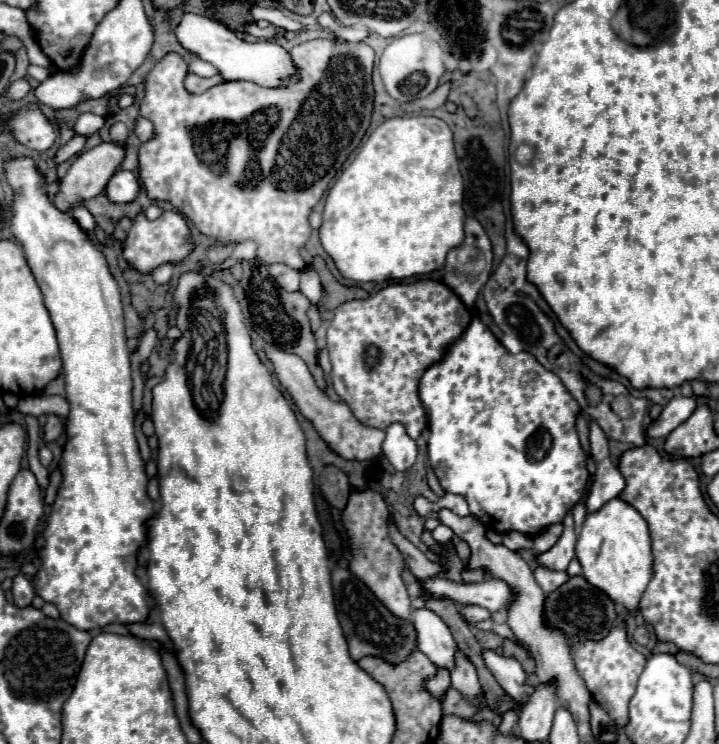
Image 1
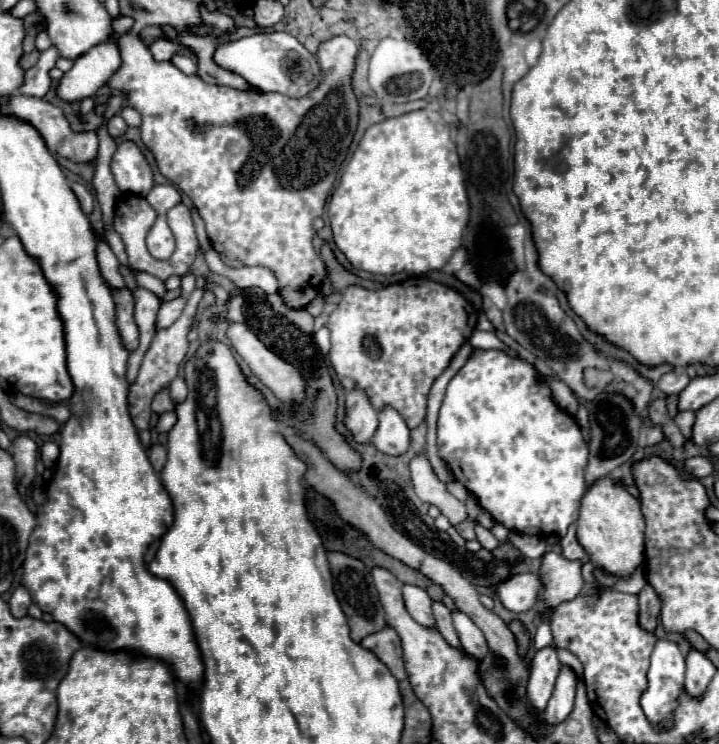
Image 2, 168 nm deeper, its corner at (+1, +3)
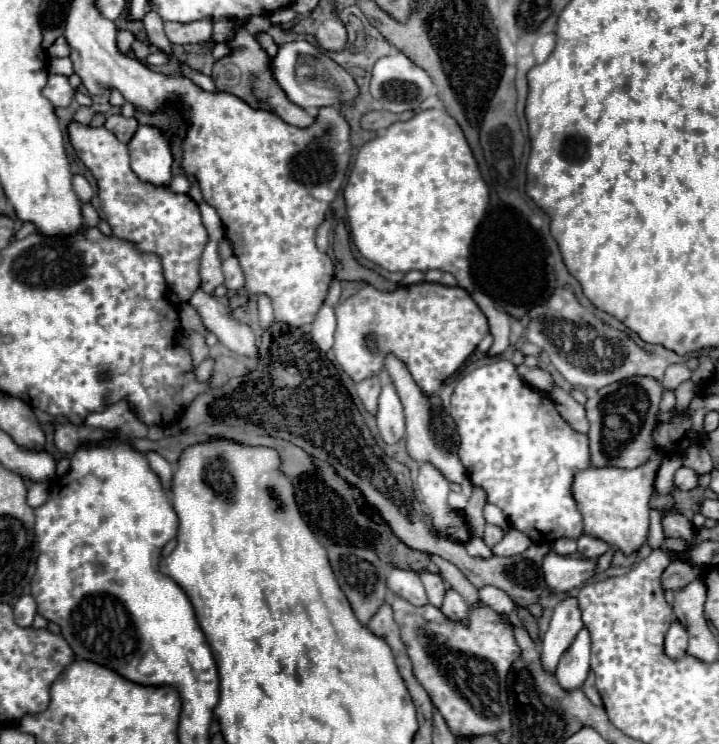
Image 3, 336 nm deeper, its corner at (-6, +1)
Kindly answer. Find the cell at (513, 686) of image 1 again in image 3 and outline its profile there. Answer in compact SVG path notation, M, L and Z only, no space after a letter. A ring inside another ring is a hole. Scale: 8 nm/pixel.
M446 589L446 595L444 595L444 601L442 601L440 609L450 619L458 619L458 621L466 621L468 619L468 605L466 605L466 601L452 589Z

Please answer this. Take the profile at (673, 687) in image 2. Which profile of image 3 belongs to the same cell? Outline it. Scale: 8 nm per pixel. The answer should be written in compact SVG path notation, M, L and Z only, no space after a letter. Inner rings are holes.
M674 621L666 633L666 643L664 643L666 655L672 659L678 659L686 653L686 647L688 647L686 627L680 621Z

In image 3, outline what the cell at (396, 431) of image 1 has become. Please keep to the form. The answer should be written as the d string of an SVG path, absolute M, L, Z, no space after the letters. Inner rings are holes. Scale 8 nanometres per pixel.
M384 383L382 387L376 421L378 421L378 431L386 443L396 443L404 437L404 429L406 429L404 409L394 383Z

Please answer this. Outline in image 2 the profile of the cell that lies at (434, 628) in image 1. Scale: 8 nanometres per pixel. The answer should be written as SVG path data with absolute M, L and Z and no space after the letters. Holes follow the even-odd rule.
M403 585L403 599L409 615L423 627L435 627L435 617L431 617L429 595L415 585Z

